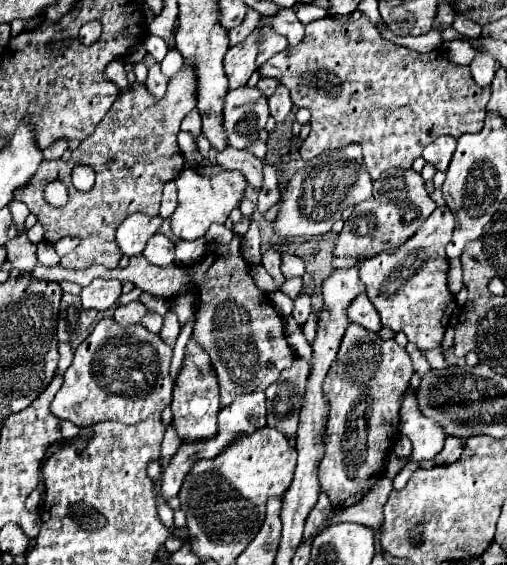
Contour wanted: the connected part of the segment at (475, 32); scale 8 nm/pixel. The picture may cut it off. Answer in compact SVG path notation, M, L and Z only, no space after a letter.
M460 16L454 20L452 28L454 28L458 34L468 36L468 38L480 38L480 30L482 30L480 24L476 24L476 22L468 20L468 18L460 18Z

